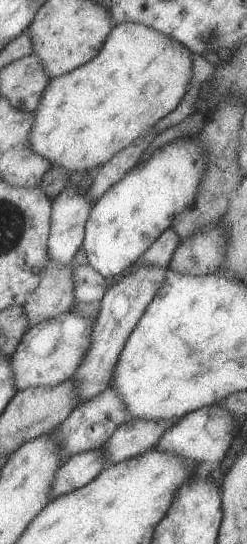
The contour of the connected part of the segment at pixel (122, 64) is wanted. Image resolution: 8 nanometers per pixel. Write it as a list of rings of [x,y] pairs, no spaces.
[[[122,23],[116,24],[115,27],[108,33],[107,39],[104,41],[101,51],[91,61],[75,68],[69,73],[50,79],[47,89],[44,91],[41,98],[40,106],[35,111],[35,123],[33,124],[31,133],[29,133],[29,141],[32,148],[42,155],[47,161],[52,163],[52,166],[58,165],[72,172],[82,172],[83,170],[91,170],[97,165],[107,163],[116,153],[124,150],[128,145],[131,145],[137,138],[140,138],[150,127],[153,127],[160,119],[169,115],[173,111],[183,97],[187,93],[187,86],[193,77],[193,63],[191,56],[194,53],[187,49],[185,45],[180,44],[172,37],[165,35],[163,32],[158,32],[156,29],[140,23]]]

